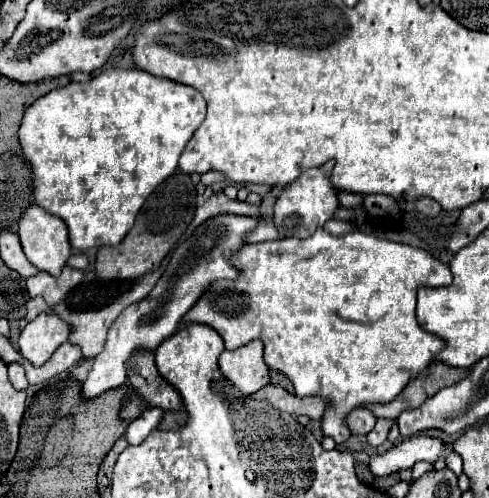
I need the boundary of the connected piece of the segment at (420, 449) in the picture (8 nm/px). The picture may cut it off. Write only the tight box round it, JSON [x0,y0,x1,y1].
[369,437,443,477]

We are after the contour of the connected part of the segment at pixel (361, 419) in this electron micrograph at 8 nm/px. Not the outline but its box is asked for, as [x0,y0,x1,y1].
[345,407,377,435]

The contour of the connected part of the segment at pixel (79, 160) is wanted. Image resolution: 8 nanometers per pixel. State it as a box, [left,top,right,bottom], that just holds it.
[19,69,205,249]

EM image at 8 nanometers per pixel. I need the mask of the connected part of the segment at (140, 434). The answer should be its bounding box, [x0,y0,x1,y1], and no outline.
[125,407,163,445]

